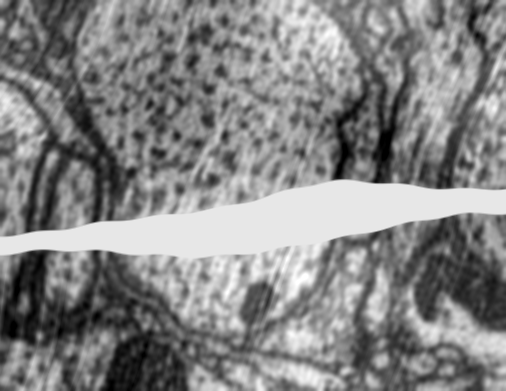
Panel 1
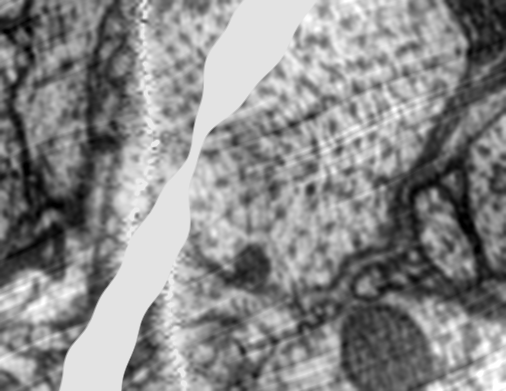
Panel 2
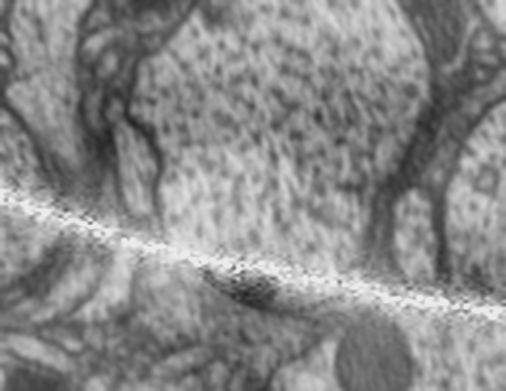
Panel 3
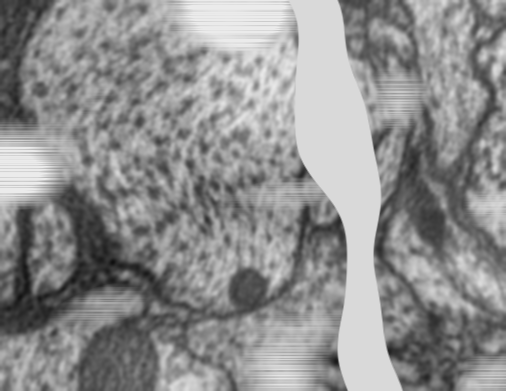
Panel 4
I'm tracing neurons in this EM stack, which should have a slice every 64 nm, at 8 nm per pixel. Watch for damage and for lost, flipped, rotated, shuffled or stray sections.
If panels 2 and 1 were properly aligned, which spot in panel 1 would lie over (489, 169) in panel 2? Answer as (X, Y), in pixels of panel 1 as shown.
(16, 136)

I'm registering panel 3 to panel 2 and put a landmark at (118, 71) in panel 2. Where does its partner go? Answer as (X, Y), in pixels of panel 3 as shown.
(107, 63)

